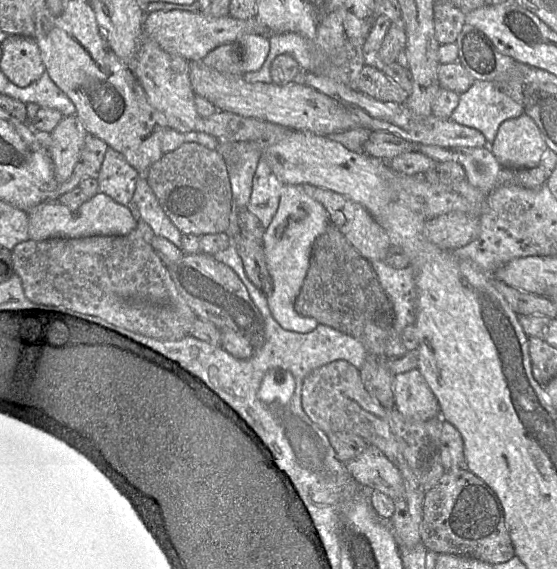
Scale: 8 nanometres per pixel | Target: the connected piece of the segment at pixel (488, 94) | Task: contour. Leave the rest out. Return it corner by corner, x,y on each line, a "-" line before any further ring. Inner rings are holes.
475,81
467,91
459,95
450,119
480,131
489,147
504,121
523,114
523,105
506,94
496,82

